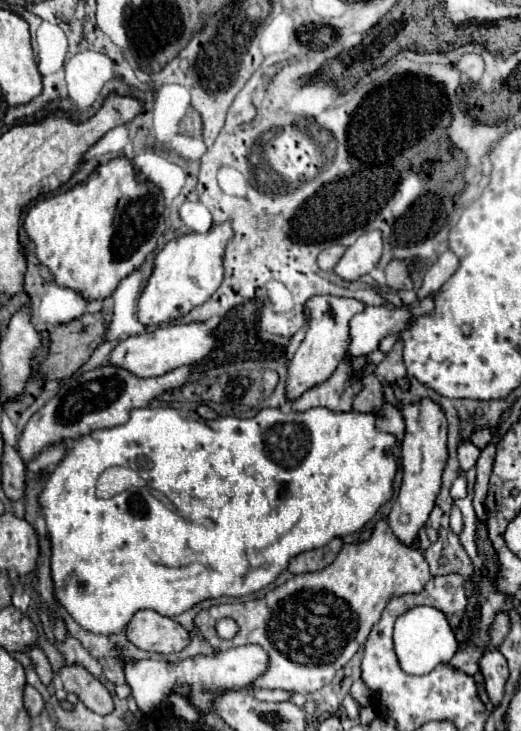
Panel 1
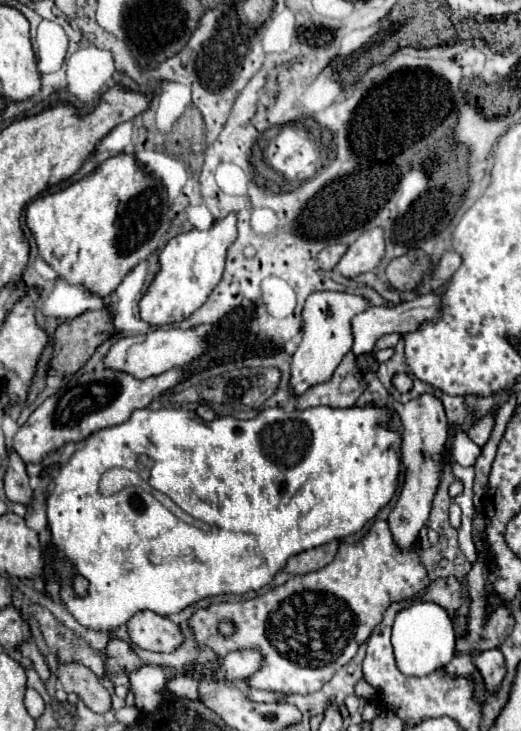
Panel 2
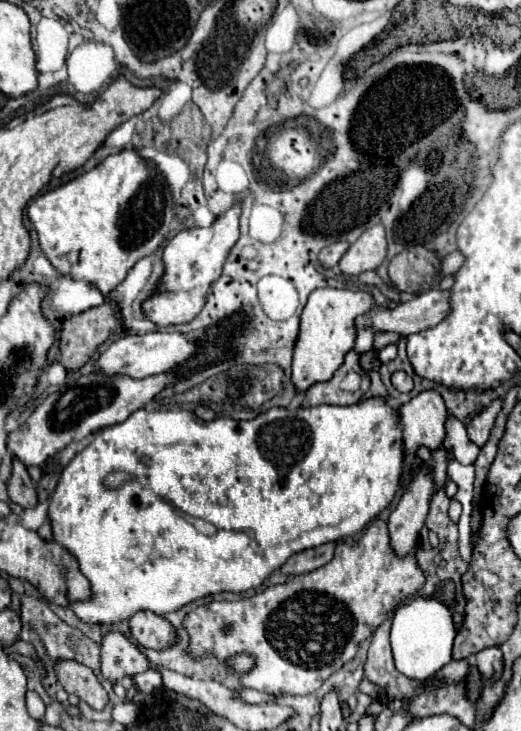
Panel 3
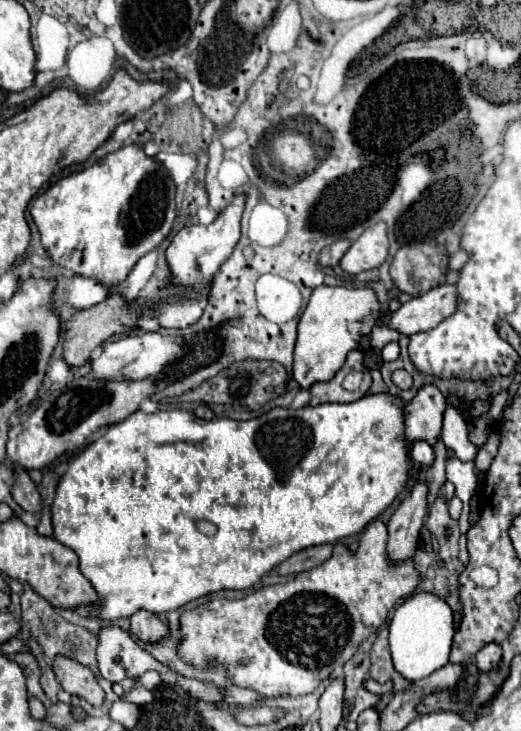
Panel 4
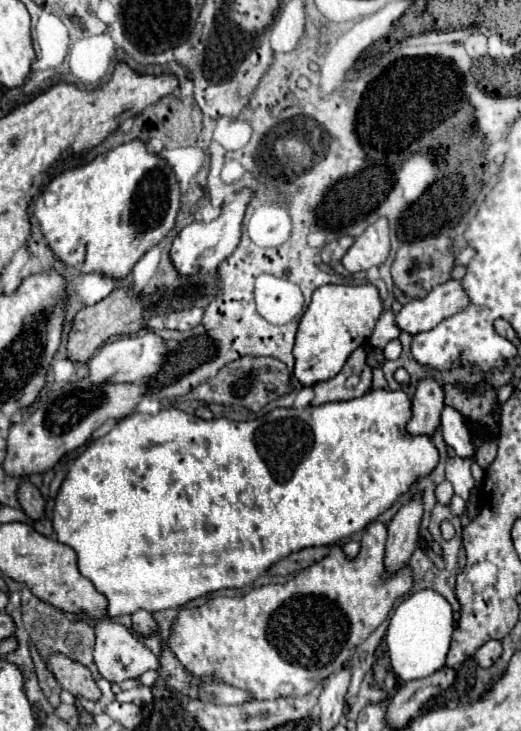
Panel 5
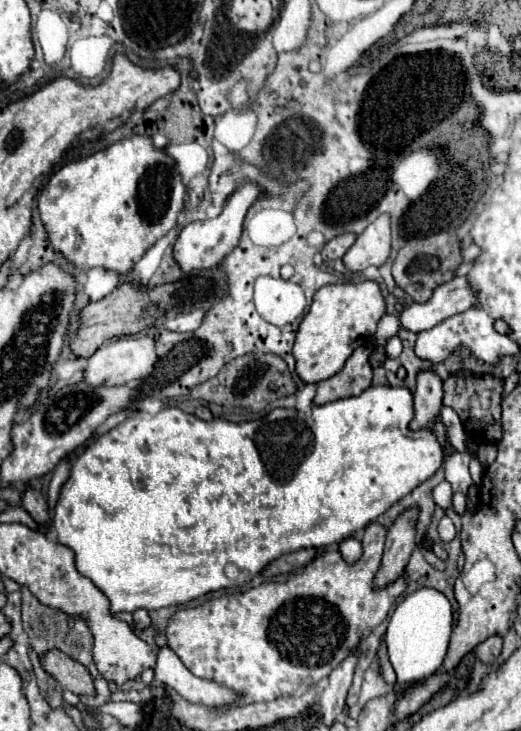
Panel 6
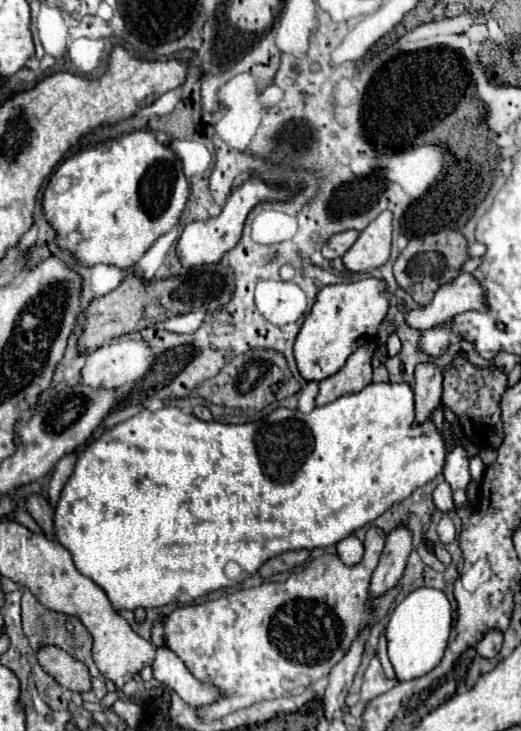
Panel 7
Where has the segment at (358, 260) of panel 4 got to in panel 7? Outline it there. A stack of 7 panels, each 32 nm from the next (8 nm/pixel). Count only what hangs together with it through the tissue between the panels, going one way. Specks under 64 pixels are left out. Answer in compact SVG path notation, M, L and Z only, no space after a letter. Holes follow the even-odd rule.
M382 212L374 222L360 232L354 246L344 254L344 266L350 272L364 272L368 268L380 268L390 258L392 238L392 212Z

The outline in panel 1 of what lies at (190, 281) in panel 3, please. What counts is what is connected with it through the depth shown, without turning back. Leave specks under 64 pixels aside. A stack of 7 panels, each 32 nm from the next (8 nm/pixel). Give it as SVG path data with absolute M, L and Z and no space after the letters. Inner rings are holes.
M230 222L208 230L206 234L188 234L182 238L170 240L154 258L154 270L148 278L140 304L138 304L138 320L150 328L162 322L176 322L184 314L188 314L194 306L206 302L224 280L222 252L224 244L232 238Z

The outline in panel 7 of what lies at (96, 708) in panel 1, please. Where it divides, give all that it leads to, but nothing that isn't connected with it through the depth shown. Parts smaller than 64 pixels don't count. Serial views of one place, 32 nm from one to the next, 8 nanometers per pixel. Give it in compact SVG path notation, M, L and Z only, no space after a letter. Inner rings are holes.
M42 648L38 652L38 662L60 686L72 692L92 690L86 664L80 664L76 658L68 656L68 652L60 652L60 648Z

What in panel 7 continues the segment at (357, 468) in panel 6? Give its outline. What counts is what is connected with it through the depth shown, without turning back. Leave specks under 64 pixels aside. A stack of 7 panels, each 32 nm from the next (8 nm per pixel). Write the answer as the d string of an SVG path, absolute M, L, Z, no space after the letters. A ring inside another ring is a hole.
M378 382L368 384L358 394L342 396L326 406L316 406L308 416L300 410L276 408L264 420L246 422L246 424L224 424L224 422L204 422L194 414L186 414L180 408L166 406L158 412L142 410L136 416L116 424L112 430L104 432L98 440L88 444L88 448L78 456L72 476L62 488L56 512L54 512L54 530L56 540L72 552L74 564L80 574L90 576L110 598L114 610L136 610L136 608L160 608L166 604L184 604L194 598L200 598L208 592L236 584L236 580L226 578L224 566L232 560L242 568L240 580L252 576L266 560L290 552L290 550L312 550L338 544L348 538L354 530L374 522L384 514L392 504L408 498L418 486L436 478L442 472L446 460L446 448L440 432L432 420L426 420L422 426L414 426L414 392L408 384L390 384Z

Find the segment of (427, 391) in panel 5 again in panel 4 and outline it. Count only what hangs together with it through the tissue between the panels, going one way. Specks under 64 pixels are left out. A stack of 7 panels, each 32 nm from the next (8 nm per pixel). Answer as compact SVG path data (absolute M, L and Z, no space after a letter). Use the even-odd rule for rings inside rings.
M424 386L404 406L404 436L408 444L424 440L430 446L442 436L442 418L446 400L436 386Z

